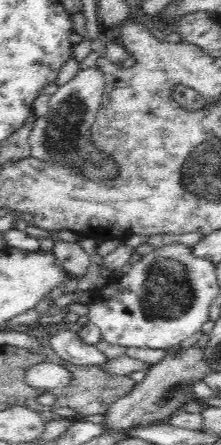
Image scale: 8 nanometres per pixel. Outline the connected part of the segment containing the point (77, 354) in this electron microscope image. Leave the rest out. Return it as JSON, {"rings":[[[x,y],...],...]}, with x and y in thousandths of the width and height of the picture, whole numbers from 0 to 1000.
{"rings":[[[317,742],[213,748],[204,764],[213,778],[285,811],[344,822],[457,822],[493,809],[475,796],[457,796],[448,787],[389,773],[348,748]]]}

